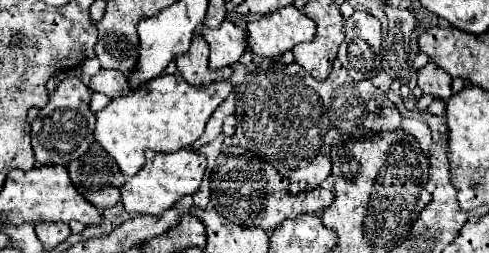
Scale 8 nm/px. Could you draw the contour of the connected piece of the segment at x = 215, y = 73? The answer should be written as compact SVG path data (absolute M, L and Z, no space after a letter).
M199 34L193 36L191 48L187 54L179 56L175 60L179 74L191 84L191 86L203 86L203 84L213 84L217 80L229 80L233 70L230 66L221 70L209 70L208 66L209 46L205 40L201 40Z

